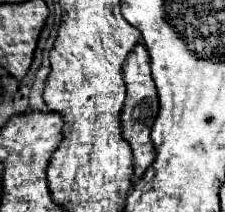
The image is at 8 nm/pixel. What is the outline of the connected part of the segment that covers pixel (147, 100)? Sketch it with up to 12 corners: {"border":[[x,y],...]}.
{"border":[[137,43],[123,65],[123,137],[135,177],[153,163],[149,139],[159,113],[151,59]]}

